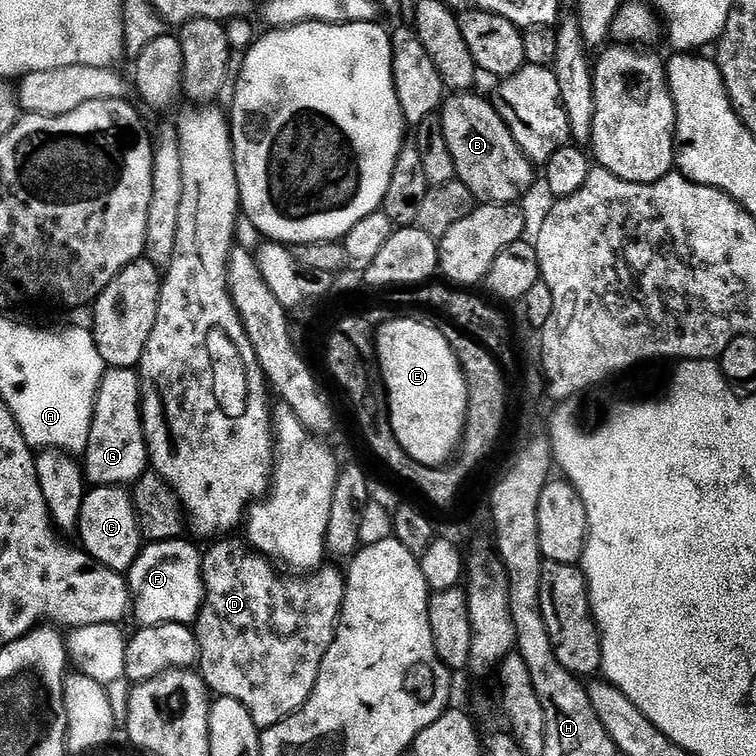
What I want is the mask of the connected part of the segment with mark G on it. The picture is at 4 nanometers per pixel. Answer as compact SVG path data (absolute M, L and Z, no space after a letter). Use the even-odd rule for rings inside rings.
M131 368L107 369L97 392L94 406L93 425L90 426L88 448L82 455L82 471L89 485L100 487L121 487L135 485L150 468L150 440L144 434L145 417L140 417L141 379Z

